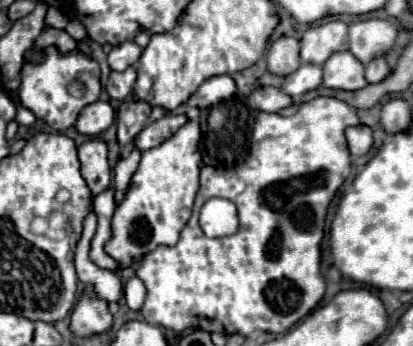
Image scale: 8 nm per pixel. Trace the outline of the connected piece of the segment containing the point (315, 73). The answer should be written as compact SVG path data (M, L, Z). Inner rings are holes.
M303 63L293 75L283 77L281 89L291 97L299 97L319 85L321 85L321 67L313 63Z

